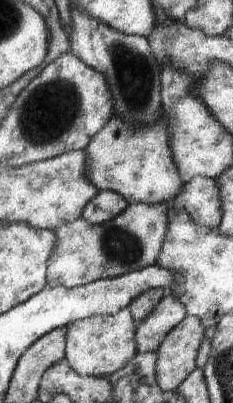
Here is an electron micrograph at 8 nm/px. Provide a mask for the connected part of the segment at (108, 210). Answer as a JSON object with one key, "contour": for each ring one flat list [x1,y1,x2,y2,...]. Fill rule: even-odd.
{"contour":[[99,190,97,196,85,207,81,218,93,225,104,224,116,219,128,206,129,202,117,192]]}

